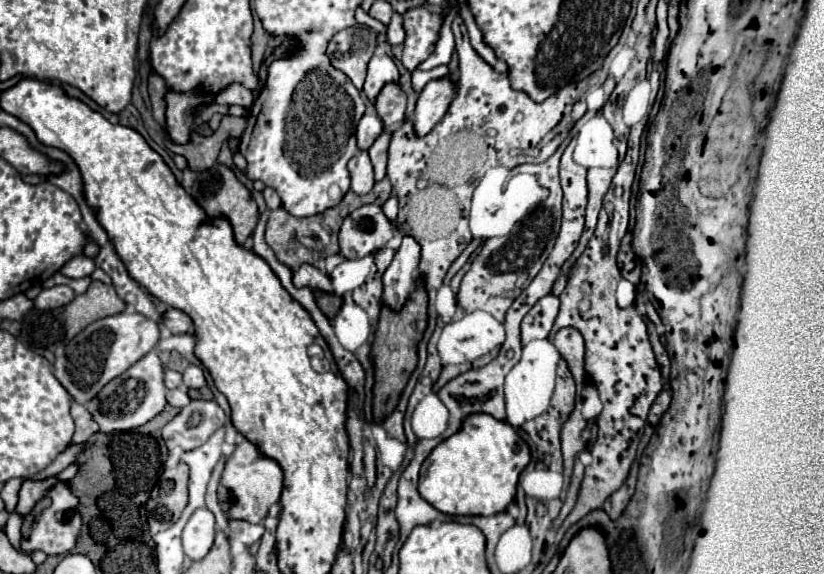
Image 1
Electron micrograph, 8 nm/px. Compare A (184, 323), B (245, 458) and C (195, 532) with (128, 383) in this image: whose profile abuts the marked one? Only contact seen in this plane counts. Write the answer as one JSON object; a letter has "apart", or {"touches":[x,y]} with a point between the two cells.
{"A":"apart","B":"apart","C":"apart"}

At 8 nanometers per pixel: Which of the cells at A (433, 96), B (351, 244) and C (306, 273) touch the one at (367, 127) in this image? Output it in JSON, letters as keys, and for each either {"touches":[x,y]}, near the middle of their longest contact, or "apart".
{"A":"apart","B":"apart","C":"apart"}

